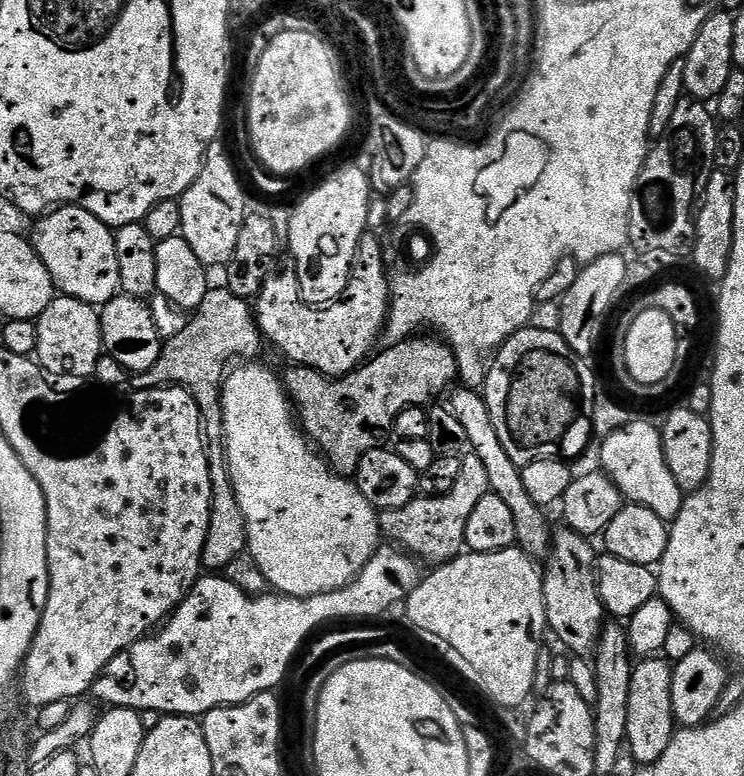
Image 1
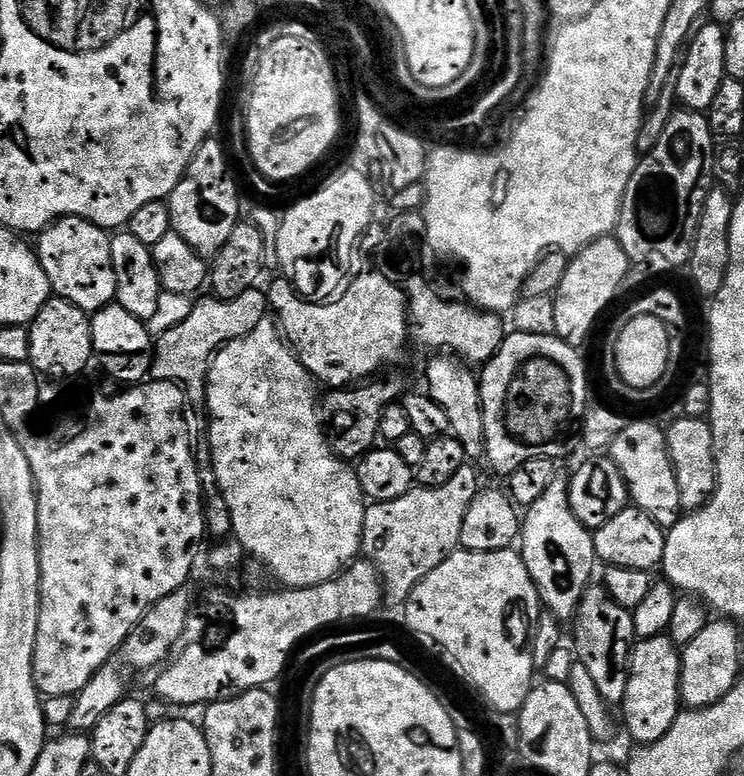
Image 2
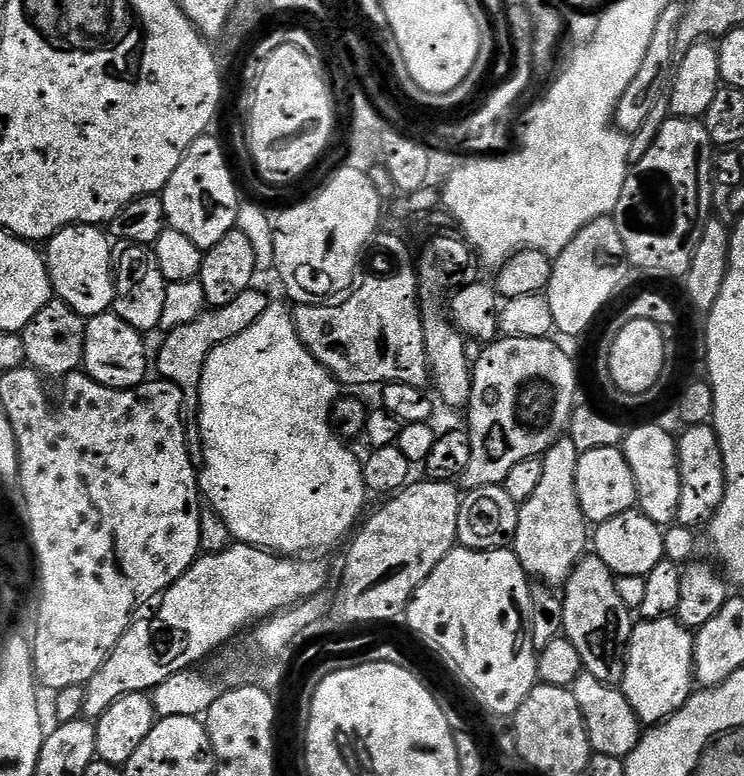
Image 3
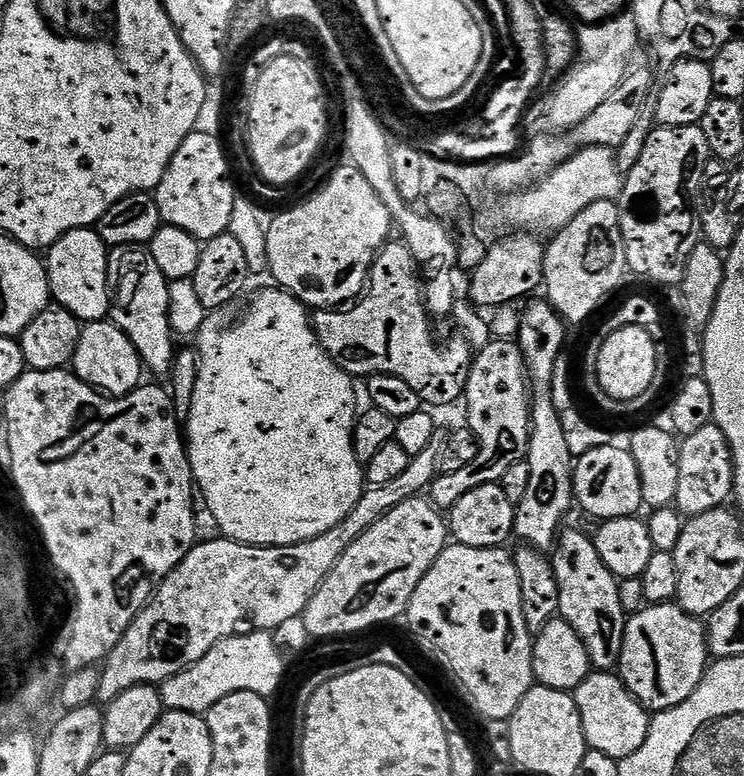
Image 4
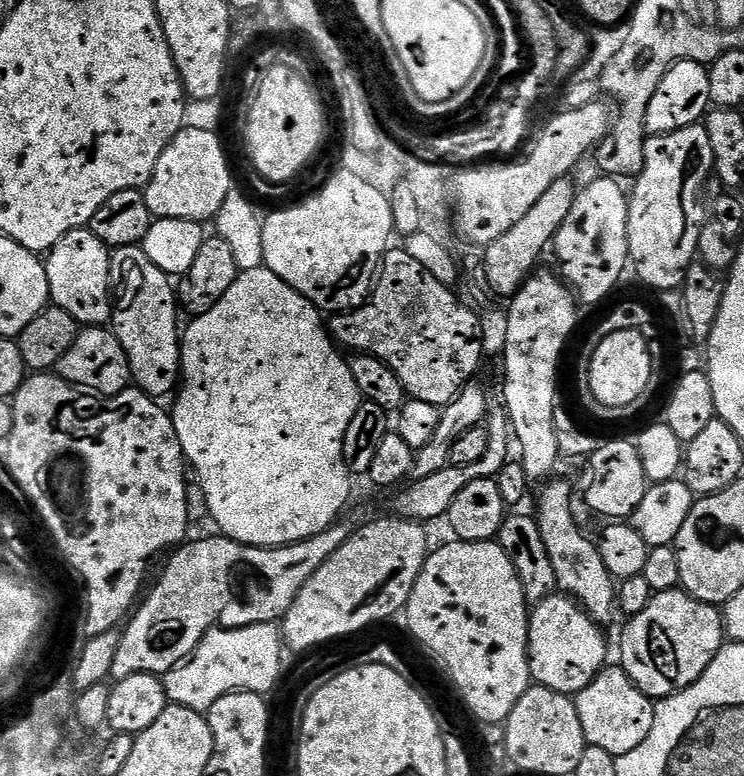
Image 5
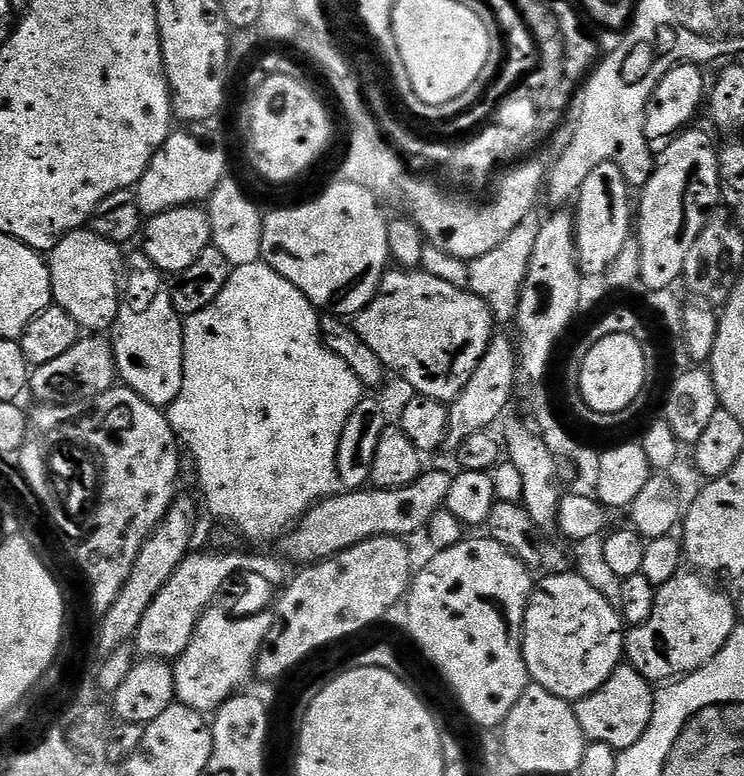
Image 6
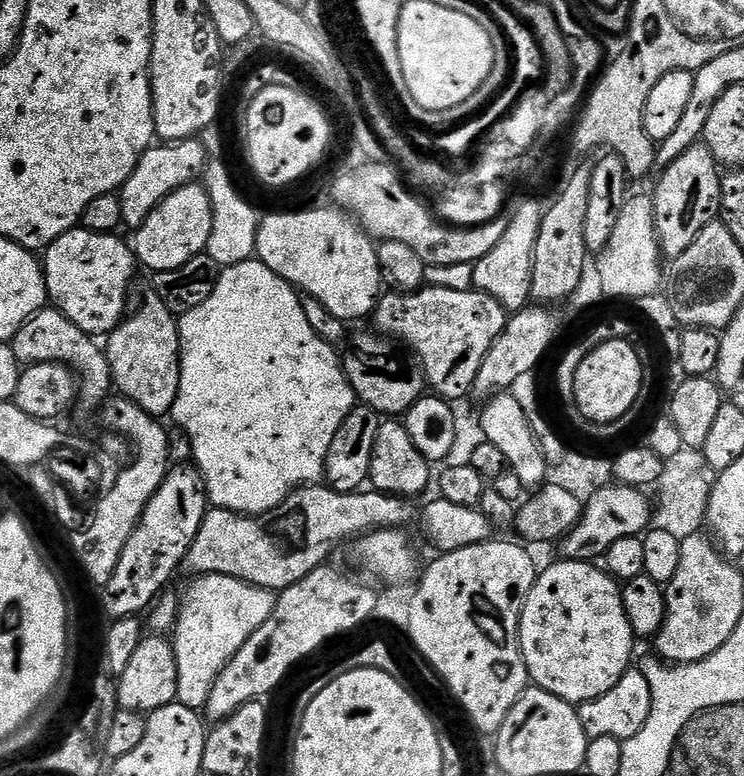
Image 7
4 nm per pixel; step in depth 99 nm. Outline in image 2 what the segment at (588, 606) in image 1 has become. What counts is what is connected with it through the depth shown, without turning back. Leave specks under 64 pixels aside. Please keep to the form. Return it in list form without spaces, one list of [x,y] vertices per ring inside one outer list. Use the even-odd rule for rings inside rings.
[[[558,478],[538,502],[523,513],[518,544],[520,557],[530,570],[530,578],[540,595],[540,603],[561,622],[575,617],[576,607],[582,602],[586,590],[593,583],[592,575],[598,572],[594,550],[594,535],[574,514],[570,506],[568,480]]]

